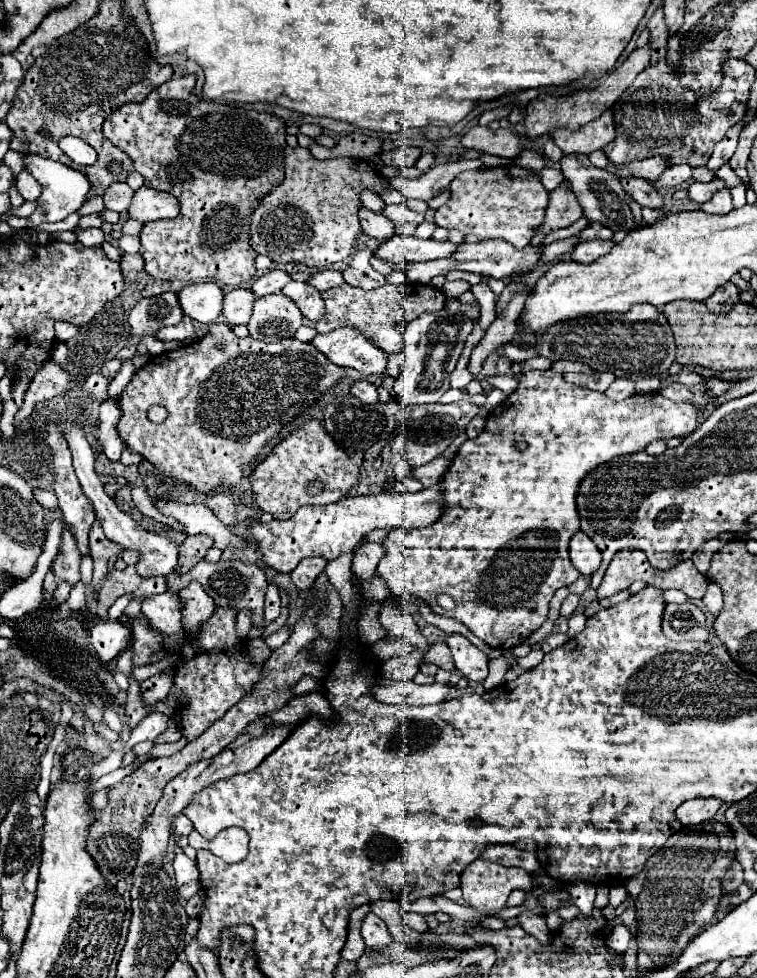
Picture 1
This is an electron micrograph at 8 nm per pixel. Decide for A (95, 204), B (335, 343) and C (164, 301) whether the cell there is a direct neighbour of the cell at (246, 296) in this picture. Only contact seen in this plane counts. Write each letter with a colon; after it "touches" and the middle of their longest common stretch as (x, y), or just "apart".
A: apart
B: apart
C: apart

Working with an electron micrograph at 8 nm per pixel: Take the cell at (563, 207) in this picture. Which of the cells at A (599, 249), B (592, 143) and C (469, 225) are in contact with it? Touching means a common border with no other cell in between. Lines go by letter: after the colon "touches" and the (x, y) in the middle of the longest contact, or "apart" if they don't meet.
A: apart
B: apart
C: touches (545, 211)

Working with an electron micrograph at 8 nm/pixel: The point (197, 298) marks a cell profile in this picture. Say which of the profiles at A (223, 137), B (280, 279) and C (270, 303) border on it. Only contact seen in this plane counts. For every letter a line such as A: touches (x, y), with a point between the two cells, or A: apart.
A: touches (204, 282)
B: apart
C: apart

